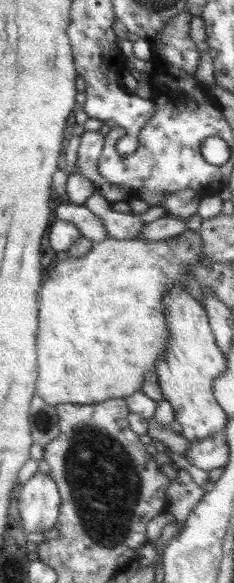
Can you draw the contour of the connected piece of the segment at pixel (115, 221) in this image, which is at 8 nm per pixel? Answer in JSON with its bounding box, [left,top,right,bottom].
[84,192,143,240]

